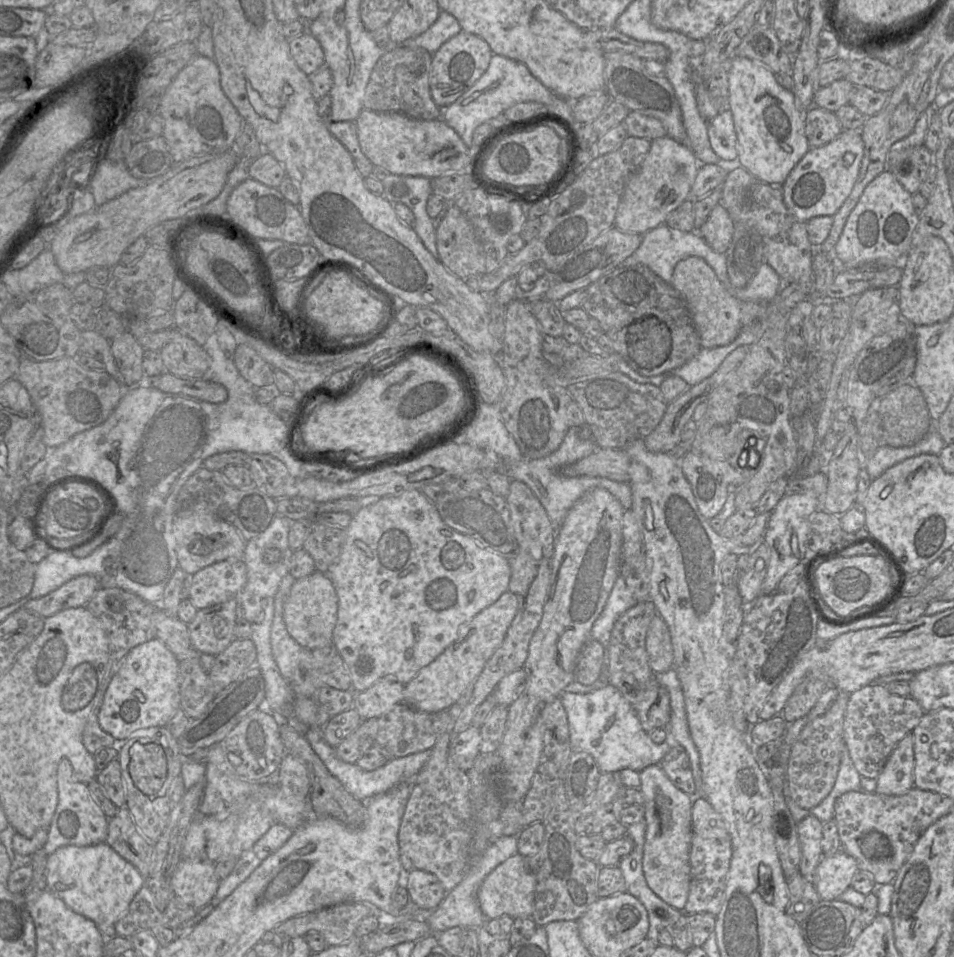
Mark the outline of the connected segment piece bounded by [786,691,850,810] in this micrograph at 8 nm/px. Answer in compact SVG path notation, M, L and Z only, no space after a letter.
M839 691L836 700L821 716L811 720L800 732L790 750L786 779L793 801L804 809L820 804L832 791L841 762L844 741L844 715L849 695Z

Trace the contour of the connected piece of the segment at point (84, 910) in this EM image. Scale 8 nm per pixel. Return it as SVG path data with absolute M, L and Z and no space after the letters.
M107 842L58 848L48 856L46 877L46 889L62 899L74 912L92 920L105 939L116 936L116 923L127 913L133 898L147 883L137 868Z

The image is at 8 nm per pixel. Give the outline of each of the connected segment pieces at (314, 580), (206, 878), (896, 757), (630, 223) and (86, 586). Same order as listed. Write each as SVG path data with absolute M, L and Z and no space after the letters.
M315 570L308 576L295 580L283 606L283 619L289 635L309 650L322 648L333 642L337 622L338 597L330 577Z
M182 859L172 879L172 888L183 902L200 910L216 902L220 881L215 874L215 863Z
M907 734L889 756L877 777L876 793L900 796L914 787L914 736Z
M668 136L652 140L647 156L625 186L614 227L624 233L644 235L665 223L670 213L690 197L699 165L687 145Z
M80 575L47 595L28 601L22 608L45 619L68 608L86 606L100 587L96 576Z

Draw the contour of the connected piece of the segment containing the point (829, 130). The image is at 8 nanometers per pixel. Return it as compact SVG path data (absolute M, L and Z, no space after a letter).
M812 106L804 112L804 124L810 148L829 143L843 131L834 112L817 106Z

